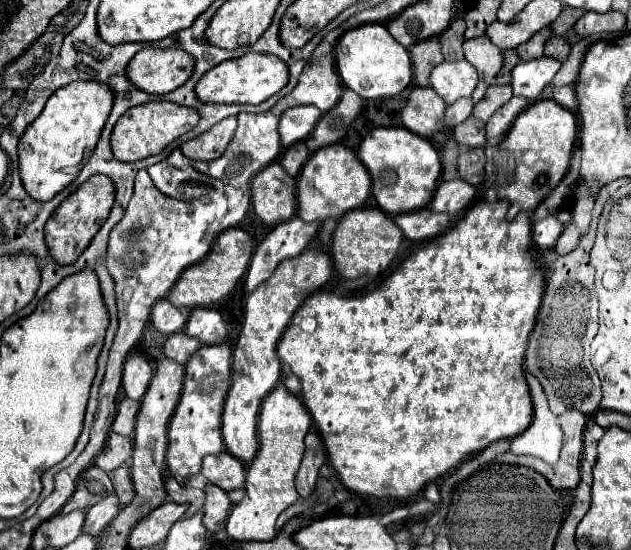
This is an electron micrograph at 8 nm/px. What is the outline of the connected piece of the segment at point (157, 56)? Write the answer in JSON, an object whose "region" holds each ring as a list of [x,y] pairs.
{"region":[[[147,47],[131,59],[127,77],[141,91],[151,95],[165,95],[181,87],[191,77],[193,67],[195,59],[183,49]]]}

